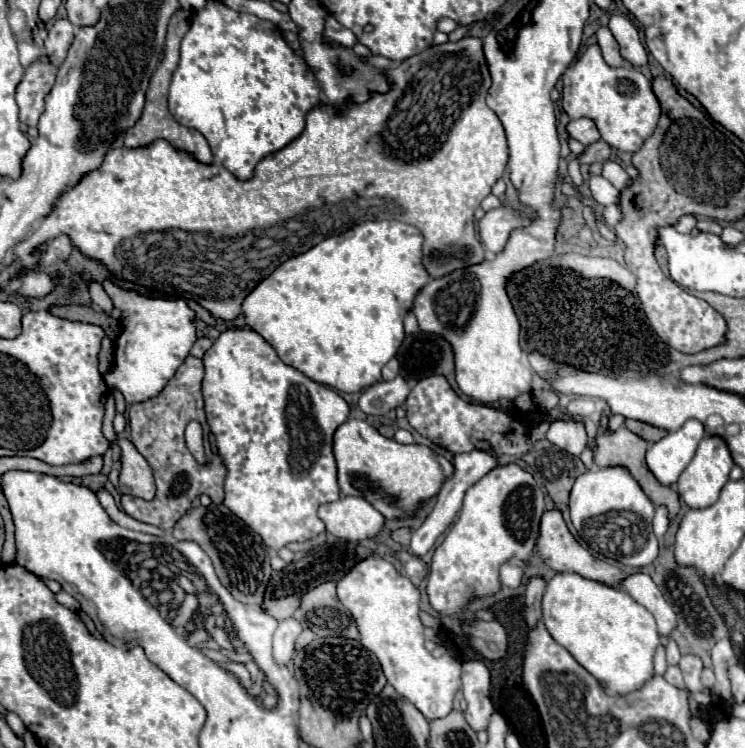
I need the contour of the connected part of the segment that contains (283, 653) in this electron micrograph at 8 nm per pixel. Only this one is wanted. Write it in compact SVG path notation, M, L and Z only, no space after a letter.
M292 617L286 619L278 625L276 633L274 633L274 659L278 665L288 665L294 653L294 641L300 635L302 627L300 623Z

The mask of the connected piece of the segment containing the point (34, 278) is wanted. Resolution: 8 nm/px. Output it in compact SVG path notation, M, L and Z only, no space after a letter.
M464 37L456 43L448 41L442 45L430 45L428 49L424 49L422 53L404 59L402 63L398 63L394 69L390 69L386 73L386 79L390 83L390 91L386 93L370 93L370 99L364 103L354 103L348 99L346 111L330 105L330 103L318 103L308 115L306 115L306 127L300 133L298 139L294 139L292 143L288 143L284 149L266 155L254 169L254 175L246 181L236 179L226 167L222 165L206 165L200 163L192 153L182 151L172 147L166 139L158 139L156 143L144 145L144 147L136 147L136 149L110 149L104 155L102 165L96 171L90 171L88 175L84 175L76 185L72 185L66 191L66 197L60 197L60 201L56 203L56 207L52 209L50 215L46 215L34 229L34 233L22 241L20 245L16 245L14 253L18 257L18 261L22 263L22 267L26 269L26 273L20 277L22 287L20 293L28 295L28 297L44 297L54 281L50 281L50 277L42 271L36 269L36 257L32 257L32 251L36 245L40 243L48 243L52 241L56 235L66 233L70 235L74 247L82 249L84 255L100 259L108 265L108 269L118 277L118 279L128 279L134 281L138 285L144 285L150 295L158 295L158 297L166 297L166 299L194 299L198 301L202 307L206 307L212 315L220 317L220 319L234 319L240 315L240 305L244 301L244 297L262 281L266 279L280 263L288 261L292 255L304 253L308 249L312 249L316 243L320 243L326 237L344 233L350 229L350 225L362 223L362 221L370 221L370 219L398 219L404 223L410 223L414 227L418 227L424 235L424 257L422 263L426 267L426 271L432 277L440 277L446 275L448 271L472 265L472 263L480 263L484 259L484 251L482 245L474 233L474 211L480 207L482 199L486 195L490 195L492 185L502 177L506 161L508 161L508 145L504 139L504 129L502 123L498 119L498 115L486 105L486 95L488 89L492 85L492 77L488 71L488 63L484 57L484 49L482 49L482 39L478 37Z

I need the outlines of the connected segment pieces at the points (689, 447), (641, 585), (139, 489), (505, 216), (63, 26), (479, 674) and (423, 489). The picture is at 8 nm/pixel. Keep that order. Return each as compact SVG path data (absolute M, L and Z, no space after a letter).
M688 419L678 431L668 433L648 447L648 469L656 475L660 483L674 485L678 481L678 475L692 461L696 447L704 435L704 425L698 419Z
M632 573L620 583L620 587L654 615L660 635L672 633L672 629L676 627L676 615L650 575Z
M118 439L122 449L122 469L120 469L120 493L128 493L140 499L152 499L156 485L152 477L152 469L146 459L136 451L130 439Z
M498 207L488 211L480 221L478 221L478 233L480 233L480 241L488 251L502 251L504 243L508 241L508 235L512 229L516 227L524 227L530 221L520 217L520 213L516 213L510 207Z
M66 17L58 19L50 27L48 37L44 41L44 53L50 57L50 61L54 65L60 65L64 61L64 55L72 43L72 39L74 39L74 27Z
M470 659L462 663L462 693L468 703L464 717L470 727L474 731L486 729L494 705L490 701L490 671L482 661Z
M350 419L334 433L334 457L338 463L338 485L344 495L368 499L386 519L414 517L422 503L436 497L454 465L444 455L426 445L402 445L396 439L380 435L372 425Z

